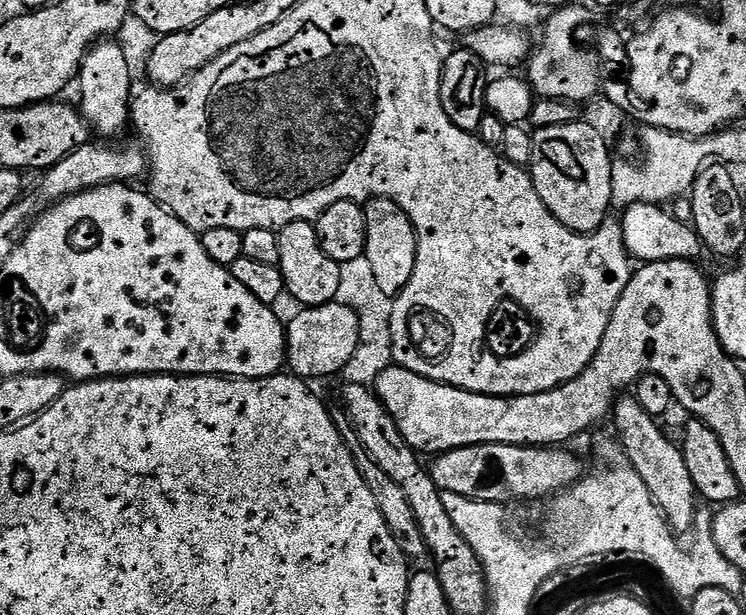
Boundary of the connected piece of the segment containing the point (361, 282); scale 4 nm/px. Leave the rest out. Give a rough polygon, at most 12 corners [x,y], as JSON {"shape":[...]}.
{"shape":[[362,255],[340,265],[335,303],[359,318],[344,367],[375,383],[394,360],[393,297]]}

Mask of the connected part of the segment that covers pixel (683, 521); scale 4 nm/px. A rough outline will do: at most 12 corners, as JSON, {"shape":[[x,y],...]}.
{"shape":[[624,394],[610,413],[626,458],[677,534],[698,493],[681,445]]}

